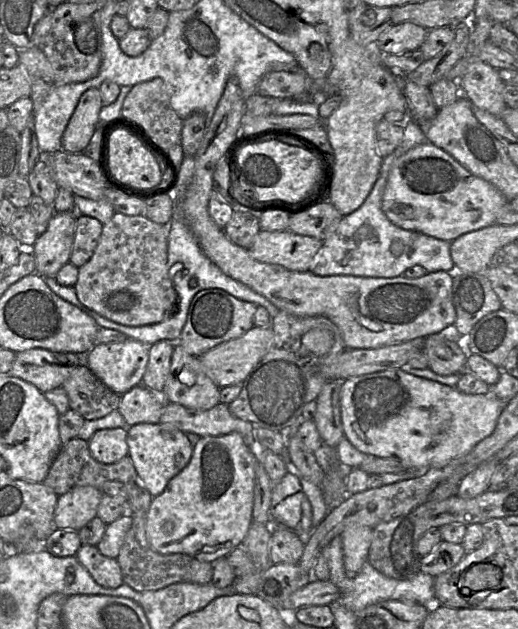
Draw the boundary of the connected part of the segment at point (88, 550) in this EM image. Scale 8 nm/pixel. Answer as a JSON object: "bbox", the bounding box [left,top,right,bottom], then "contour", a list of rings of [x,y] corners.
{"bbox":[75,545,124,588],"contour":[[[82,545],[75,556],[100,586],[117,588],[124,583],[117,560],[102,555],[96,546]]]}

